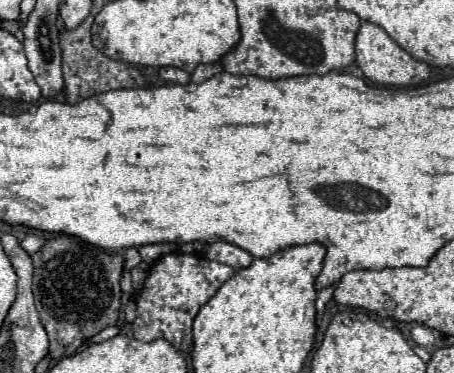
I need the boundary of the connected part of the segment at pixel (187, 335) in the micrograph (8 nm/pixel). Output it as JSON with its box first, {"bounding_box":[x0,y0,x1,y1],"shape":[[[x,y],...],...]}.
{"bounding_box":[133,254,235,352],"shape":[[[165,254],[149,270],[137,298],[137,318],[133,322],[133,336],[143,342],[165,338],[179,352],[193,346],[191,324],[199,308],[209,302],[215,292],[235,274],[235,270],[221,262],[211,262],[195,254]]]}

